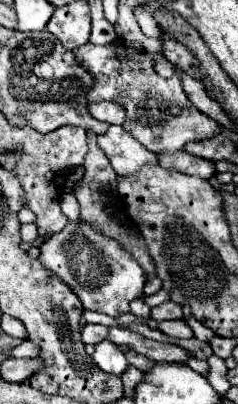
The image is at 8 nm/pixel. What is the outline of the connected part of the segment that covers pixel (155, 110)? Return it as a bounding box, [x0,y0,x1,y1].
[73,42,221,154]

